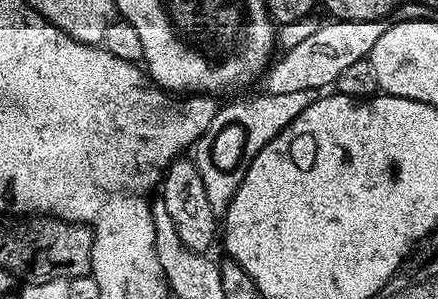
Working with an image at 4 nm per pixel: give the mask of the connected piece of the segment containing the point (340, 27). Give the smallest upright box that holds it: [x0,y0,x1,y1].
[260,20,389,95]

